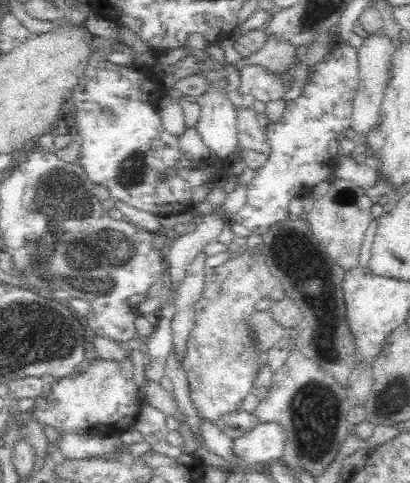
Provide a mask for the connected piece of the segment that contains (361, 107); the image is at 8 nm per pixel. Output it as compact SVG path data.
M381 35L380 38L379 36L370 36L364 40L363 45L358 50L360 88L358 88L358 93L353 100L349 128L360 138L364 138L379 123L381 100L390 76L388 62L391 61L392 55L389 42L384 35Z

